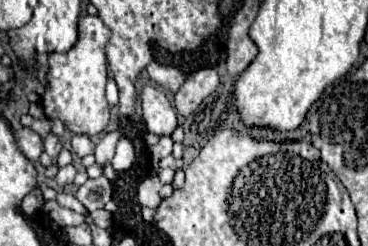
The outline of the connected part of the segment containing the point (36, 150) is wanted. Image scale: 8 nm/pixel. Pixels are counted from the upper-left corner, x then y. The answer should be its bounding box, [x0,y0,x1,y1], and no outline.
[16,127,42,163]

